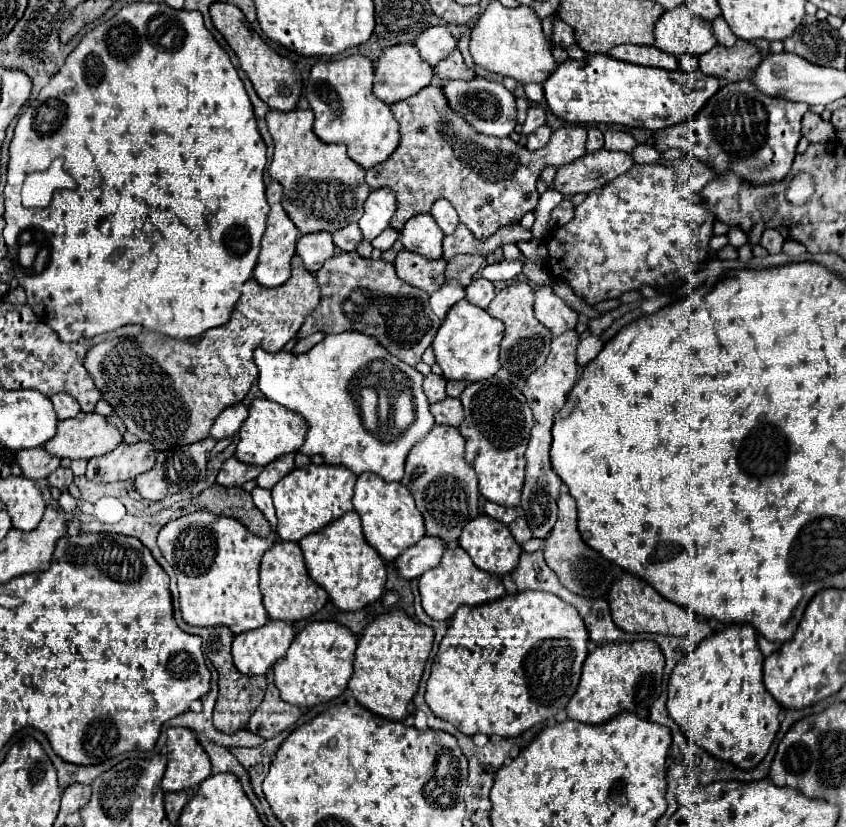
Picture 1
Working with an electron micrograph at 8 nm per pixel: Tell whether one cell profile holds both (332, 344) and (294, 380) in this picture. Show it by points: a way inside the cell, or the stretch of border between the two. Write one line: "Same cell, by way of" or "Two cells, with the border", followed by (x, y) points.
Same cell, by way of (302, 371)

